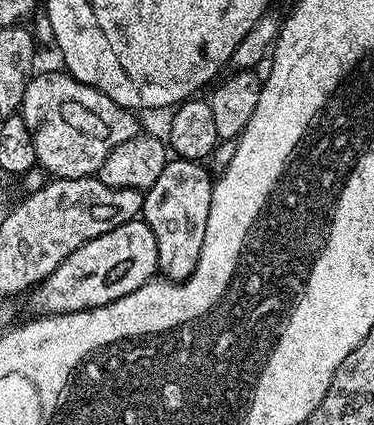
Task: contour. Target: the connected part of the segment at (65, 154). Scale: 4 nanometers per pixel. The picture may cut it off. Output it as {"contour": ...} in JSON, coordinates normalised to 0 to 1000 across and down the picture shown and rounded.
{"contour":[[[179,169],[78,179],[53,228],[48,273],[86,313],[104,395],[142,419],[241,416],[265,409],[273,384],[316,336],[377,320],[361,264],[329,256],[273,214],[209,195]]]}

